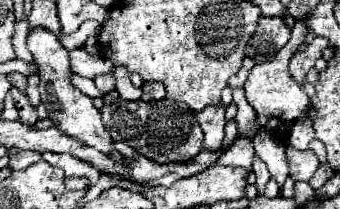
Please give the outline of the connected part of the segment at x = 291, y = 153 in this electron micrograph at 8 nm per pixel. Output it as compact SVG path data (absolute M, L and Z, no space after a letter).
M286 143L286 155L290 163L290 175L294 177L294 181L308 181L320 165L314 151L296 151L288 143Z

